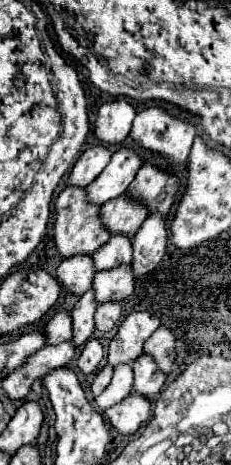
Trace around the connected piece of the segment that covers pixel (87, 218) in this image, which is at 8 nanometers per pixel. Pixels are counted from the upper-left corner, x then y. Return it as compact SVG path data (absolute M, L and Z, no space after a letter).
M70 187L62 189L62 193L56 197L54 203L56 215L52 227L54 227L54 243L60 259L74 257L74 255L92 255L110 239L110 233L102 229L102 221L98 221L100 209L94 209L94 205L86 205L84 199L86 199L84 189L70 189Z

